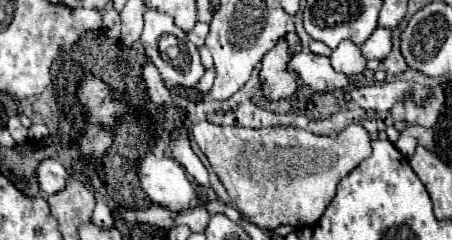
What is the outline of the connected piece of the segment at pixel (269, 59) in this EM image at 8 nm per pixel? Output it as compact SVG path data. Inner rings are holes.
M280 38L276 46L264 54L260 82L266 98L280 100L290 98L296 92L296 74L288 70L290 58L292 54L286 38Z

